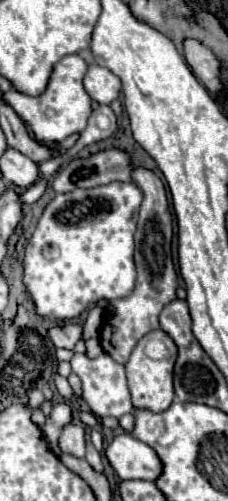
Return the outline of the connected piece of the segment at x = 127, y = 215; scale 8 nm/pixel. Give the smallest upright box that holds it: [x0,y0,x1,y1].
[25,181,143,319]

